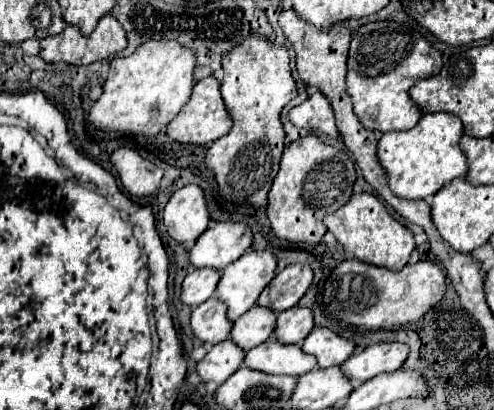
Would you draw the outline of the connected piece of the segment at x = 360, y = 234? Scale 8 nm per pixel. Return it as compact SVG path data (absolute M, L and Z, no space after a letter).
M369 192L353 194L349 202L341 206L341 210L337 210L335 214L327 214L325 226L335 234L345 252L351 252L357 260L363 260L367 264L371 262L373 266L383 266L389 270L401 270L409 262L409 256L415 248L413 232L399 224L387 212L387 208Z

